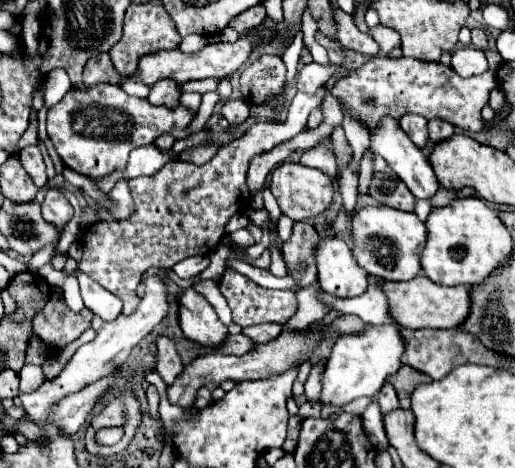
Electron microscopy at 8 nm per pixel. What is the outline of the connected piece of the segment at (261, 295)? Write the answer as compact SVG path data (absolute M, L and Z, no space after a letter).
M228 269L222 275L220 293L226 297L226 301L232 309L234 323L238 323L240 327L258 325L258 323L280 323L280 325L284 325L288 321L288 317L292 317L292 313L296 311L296 295L292 291L262 289L254 281L250 281L248 277L244 277L232 269Z

